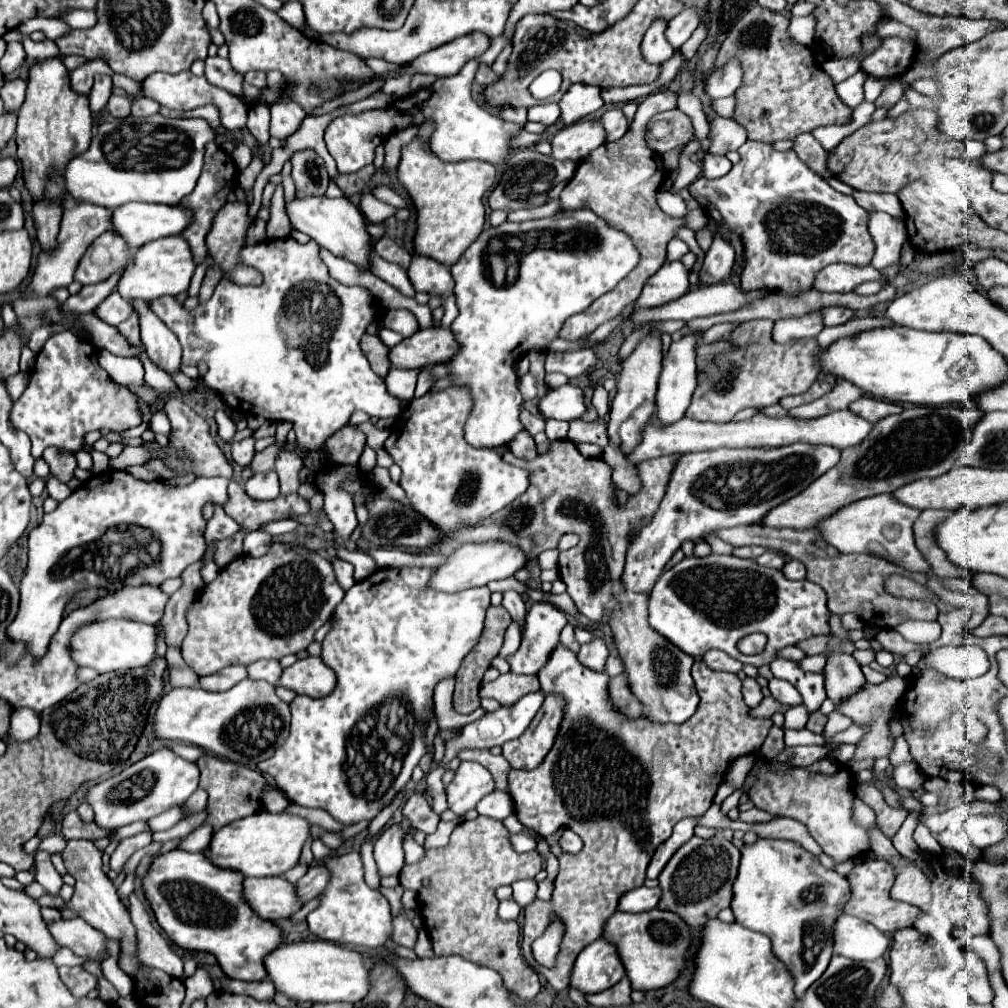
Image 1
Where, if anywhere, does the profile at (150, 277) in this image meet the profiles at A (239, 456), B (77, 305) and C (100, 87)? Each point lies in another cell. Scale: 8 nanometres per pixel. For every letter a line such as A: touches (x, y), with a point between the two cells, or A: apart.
A: apart
B: touches (118, 280)
C: apart

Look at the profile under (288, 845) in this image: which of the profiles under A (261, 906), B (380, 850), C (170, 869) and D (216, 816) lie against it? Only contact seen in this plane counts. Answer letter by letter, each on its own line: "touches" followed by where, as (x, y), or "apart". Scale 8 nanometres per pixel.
A: touches (264, 876)
B: apart
C: touches (222, 868)
D: touches (235, 820)

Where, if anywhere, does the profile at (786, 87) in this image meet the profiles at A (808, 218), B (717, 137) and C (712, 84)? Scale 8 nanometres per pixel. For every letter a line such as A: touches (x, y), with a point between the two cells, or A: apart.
A: touches (759, 141)
B: touches (741, 126)
C: touches (725, 65)

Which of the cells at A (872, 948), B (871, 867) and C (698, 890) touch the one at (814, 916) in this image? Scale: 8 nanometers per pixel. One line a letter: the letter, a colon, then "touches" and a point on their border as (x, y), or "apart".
A: touches (832, 932)
B: touches (850, 892)
C: touches (735, 878)

